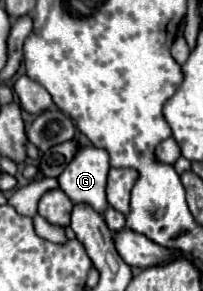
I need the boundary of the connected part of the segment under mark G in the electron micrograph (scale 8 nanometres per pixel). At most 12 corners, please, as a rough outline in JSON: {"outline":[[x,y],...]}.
{"outline":[[84,146],[58,176],[74,204],[108,208],[106,150]]}

